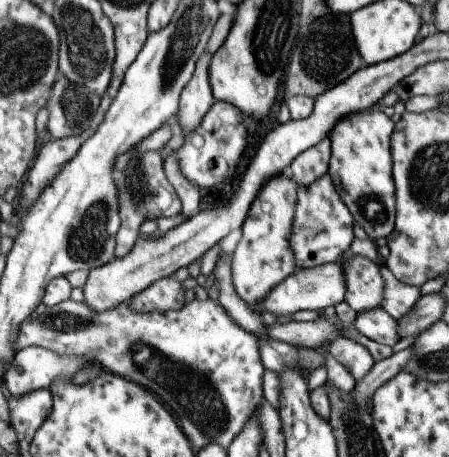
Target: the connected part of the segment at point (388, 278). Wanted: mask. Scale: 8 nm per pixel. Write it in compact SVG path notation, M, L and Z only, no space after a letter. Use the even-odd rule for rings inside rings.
M384 261L377 264L381 280L383 280L383 304L381 309L395 321L405 316L421 296L419 287L402 284L396 280L384 266Z

